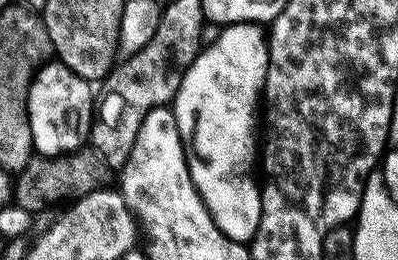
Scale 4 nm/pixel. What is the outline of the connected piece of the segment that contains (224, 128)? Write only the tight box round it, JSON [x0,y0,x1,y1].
[172,22,270,243]

